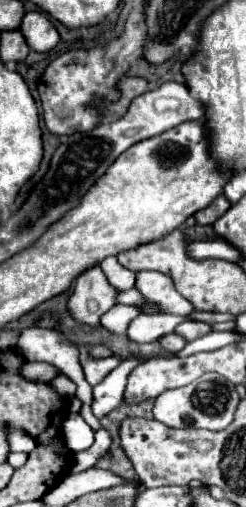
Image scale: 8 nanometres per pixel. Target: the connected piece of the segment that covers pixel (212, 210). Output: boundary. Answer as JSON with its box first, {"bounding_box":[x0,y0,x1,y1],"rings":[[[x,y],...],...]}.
{"bounding_box":[194,194,230,224],"rings":[[[220,194],[208,208],[200,210],[200,212],[194,214],[194,216],[196,216],[198,224],[214,224],[214,222],[216,222],[228,208],[230,208],[230,202],[226,200],[224,194]]]}

